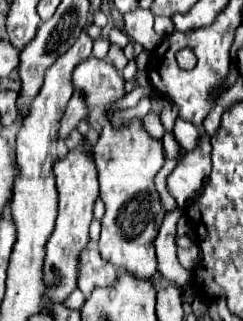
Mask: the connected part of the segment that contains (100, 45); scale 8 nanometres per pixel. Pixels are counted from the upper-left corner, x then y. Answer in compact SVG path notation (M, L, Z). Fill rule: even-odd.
M96 39L93 43L92 55L100 59L106 59L109 48L110 42L108 39Z

